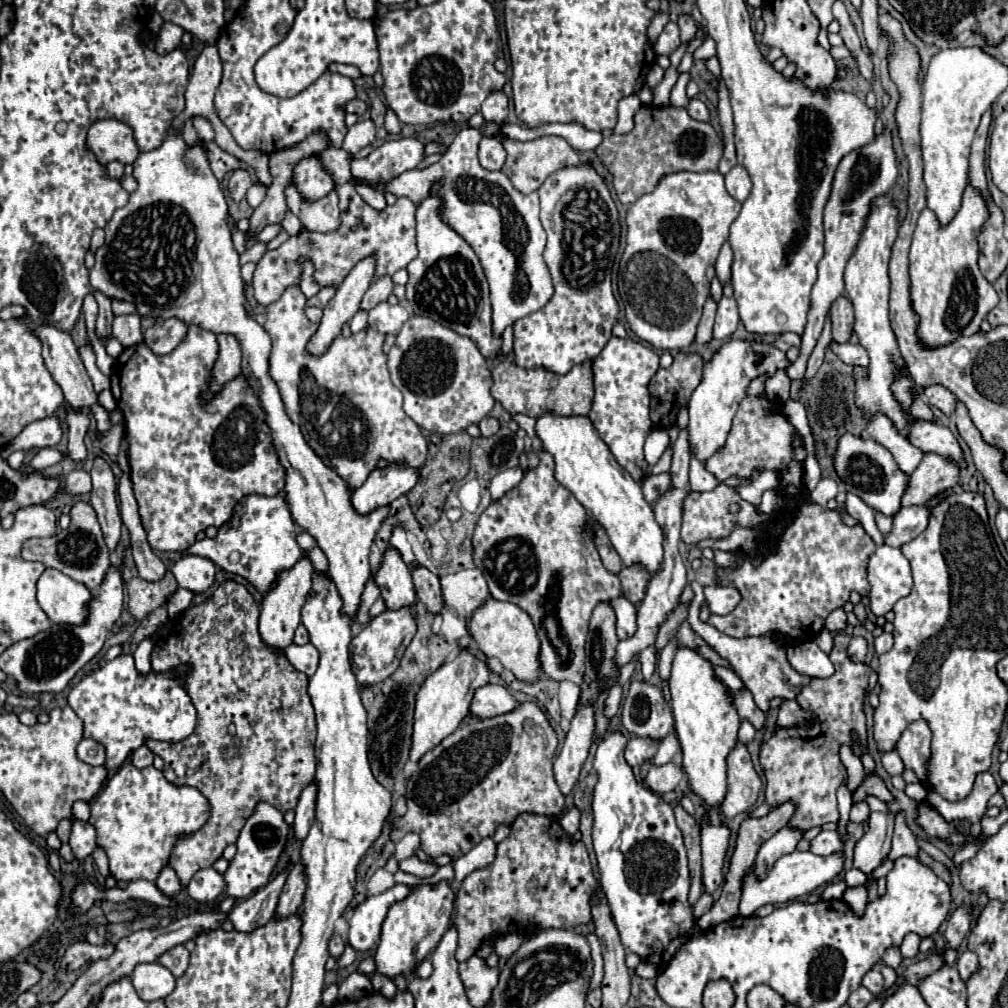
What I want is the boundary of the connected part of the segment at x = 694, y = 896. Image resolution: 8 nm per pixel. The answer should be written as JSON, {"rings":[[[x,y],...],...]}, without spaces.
{"rings":[[[680,805],[674,807],[676,823],[684,835],[684,847],[688,851],[688,867],[690,867],[690,893],[688,903],[694,905],[702,895],[702,869],[700,869],[700,827]]]}

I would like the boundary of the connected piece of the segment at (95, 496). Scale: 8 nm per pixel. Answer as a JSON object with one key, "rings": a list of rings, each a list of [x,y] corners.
{"rings":[[[96,457],[90,469],[92,477],[92,491],[90,491],[90,505],[98,513],[98,521],[104,529],[104,539],[110,551],[116,549],[122,531],[122,519],[116,499],[116,481],[114,473],[104,457]]]}

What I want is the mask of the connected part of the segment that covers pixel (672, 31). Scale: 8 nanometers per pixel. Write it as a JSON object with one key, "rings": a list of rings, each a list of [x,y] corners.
{"rings":[[[670,21],[670,23],[664,27],[664,31],[660,33],[658,41],[654,43],[654,51],[656,51],[656,55],[670,55],[678,45],[680,45],[678,25]]]}

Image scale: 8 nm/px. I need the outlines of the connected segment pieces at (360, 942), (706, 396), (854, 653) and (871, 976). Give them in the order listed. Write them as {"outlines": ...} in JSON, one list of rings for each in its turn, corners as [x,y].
{"outlines":[[[[396,883],[388,891],[362,901],[350,919],[348,943],[356,951],[372,951],[380,941],[380,927],[384,923],[390,905],[406,899],[408,893],[410,887]]],[[[732,339],[724,343],[712,359],[704,365],[702,381],[694,389],[688,405],[690,405],[690,449],[696,453],[700,461],[706,461],[720,449],[726,441],[728,429],[732,425],[732,419],[738,411],[740,401],[746,397],[748,385],[756,377],[772,377],[778,369],[788,369],[790,361],[786,359],[786,353],[774,347],[774,343],[768,341],[748,341],[748,339]]],[[[852,637],[850,645],[848,645],[848,657],[856,663],[866,659],[866,639],[864,637]]],[[[872,967],[872,969],[864,975],[862,985],[864,985],[872,995],[878,995],[878,993],[882,991],[882,987],[884,987],[884,977],[882,977],[880,969],[878,969],[878,967]]]]}

